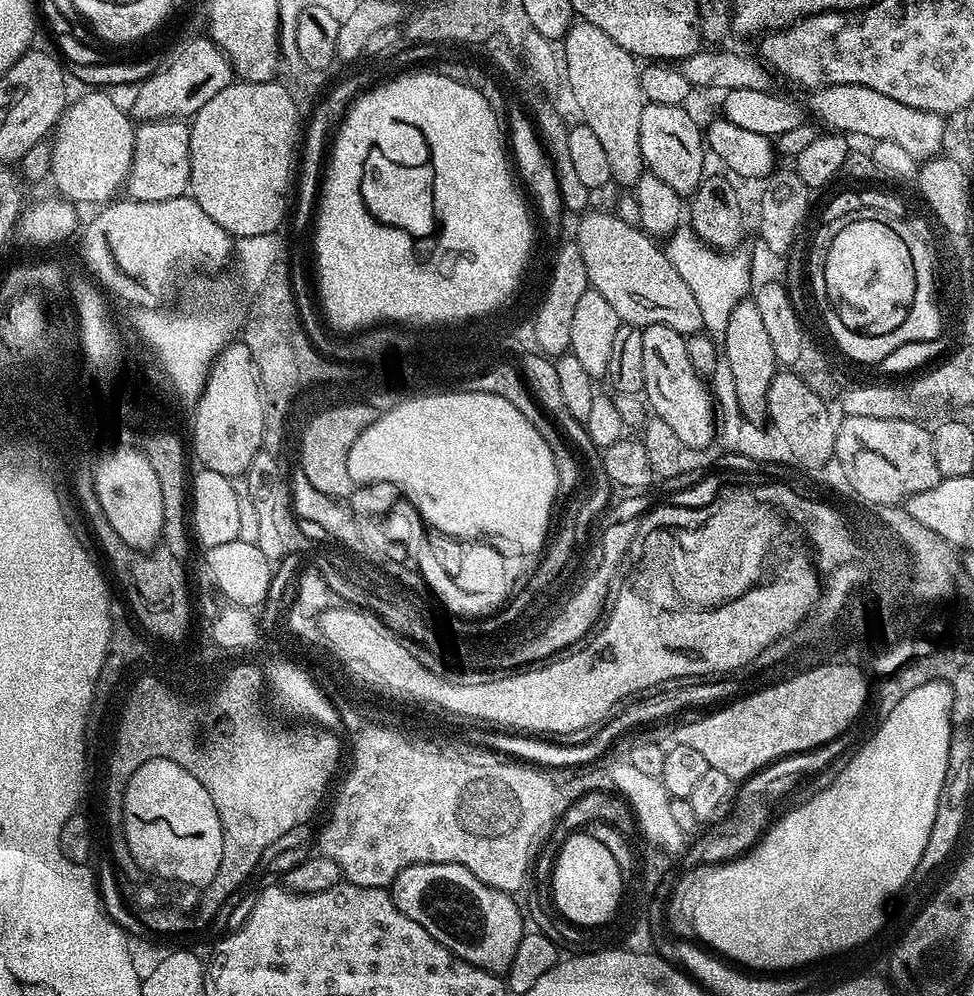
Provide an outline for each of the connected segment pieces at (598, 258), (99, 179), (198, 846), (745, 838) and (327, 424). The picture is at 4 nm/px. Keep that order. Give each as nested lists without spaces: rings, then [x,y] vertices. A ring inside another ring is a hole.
[[[589,210],[579,217],[580,225],[576,228],[574,242],[580,247],[582,262],[586,262],[586,274],[591,291],[602,294],[606,302],[618,314],[618,318],[625,324],[635,324],[644,329],[646,326],[665,324],[670,326],[682,337],[692,336],[704,327],[702,313],[698,301],[686,286],[686,281],[680,277],[678,270],[674,270],[674,262],[670,262],[667,251],[660,248],[655,239],[649,236],[643,228],[636,224],[628,224],[616,215],[615,211],[595,212]]]
[[[88,90],[85,96],[80,96],[71,101],[56,123],[52,141],[52,170],[51,183],[56,183],[56,188],[61,197],[72,201],[77,206],[83,204],[96,204],[103,206],[117,195],[116,192],[125,187],[129,170],[132,168],[134,138],[136,126],[127,111],[124,112],[107,96],[104,90]]]
[[[151,760],[130,778],[124,791],[126,842],[145,873],[183,886],[209,884],[224,853],[224,831],[206,786],[178,762]]]
[[[849,730],[841,736],[836,736],[826,745],[813,748],[811,752],[781,757],[748,777],[747,780],[741,783],[737,791],[733,814],[729,815],[725,821],[711,831],[713,833],[708,840],[700,840],[692,848],[690,846],[685,851],[682,858],[685,864],[684,868],[689,870],[700,866],[727,863],[729,860],[743,855],[745,851],[749,851],[759,841],[764,832],[768,830],[773,819],[771,813],[775,810],[776,804],[781,800],[782,796],[786,795],[795,786],[796,782],[800,781],[804,776],[822,771],[841,755],[842,758],[848,751],[851,751],[859,743],[860,738],[857,738],[857,736],[859,735],[855,731]]]
[[[340,408],[340,412],[328,412],[328,416],[320,416],[312,428],[302,428],[300,435],[300,460],[298,466],[305,471],[311,486],[320,490],[324,496],[337,502],[351,501],[354,485],[350,478],[350,470],[346,470],[346,458],[350,454],[350,446],[374,423],[372,408]]]

